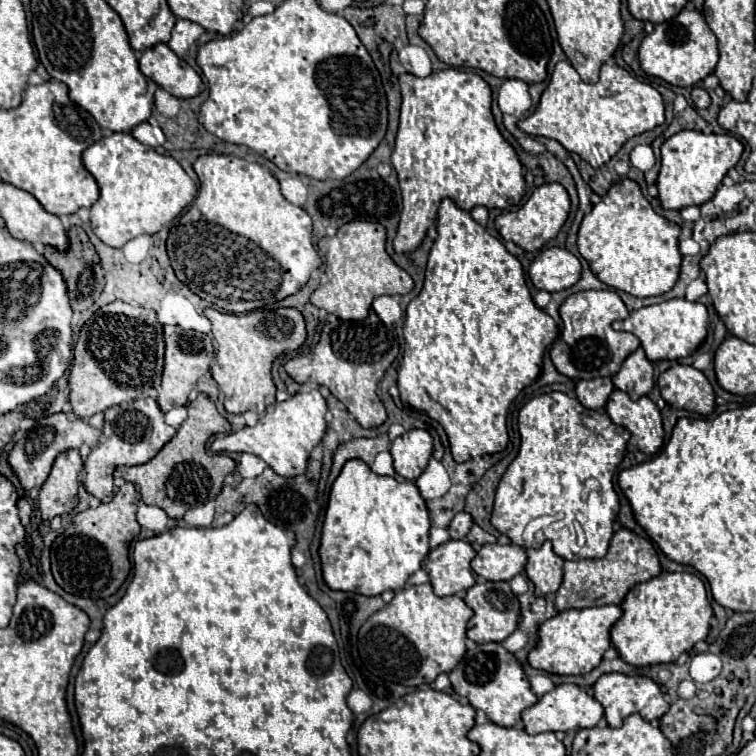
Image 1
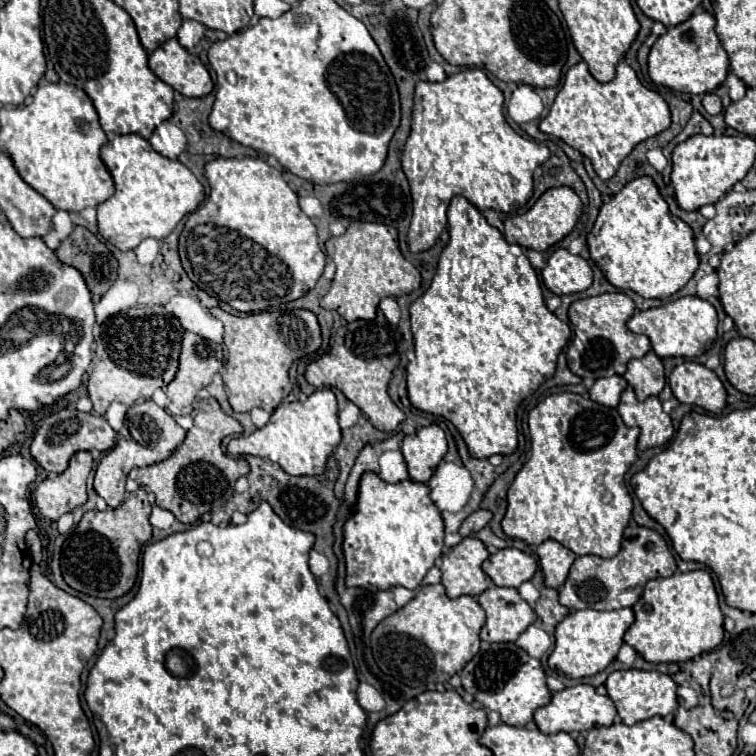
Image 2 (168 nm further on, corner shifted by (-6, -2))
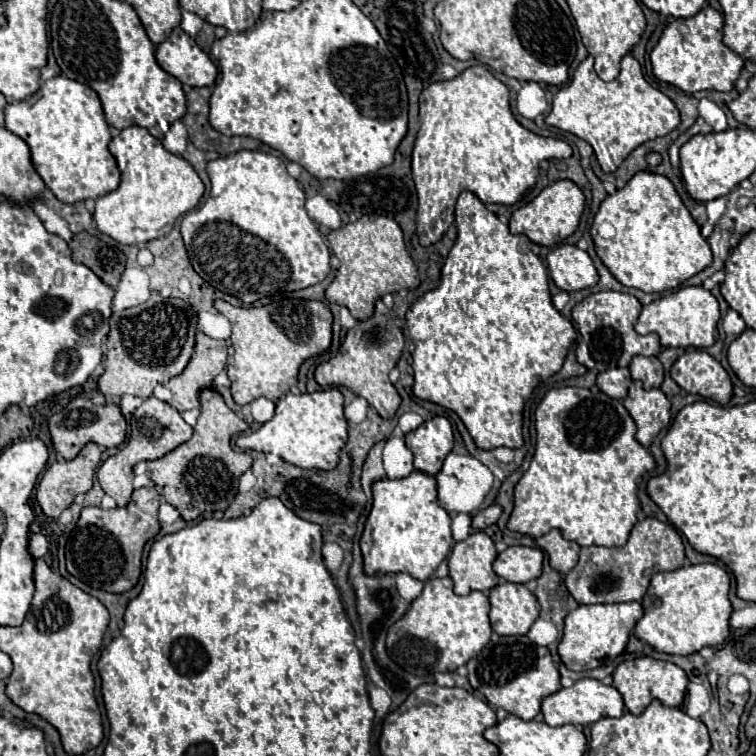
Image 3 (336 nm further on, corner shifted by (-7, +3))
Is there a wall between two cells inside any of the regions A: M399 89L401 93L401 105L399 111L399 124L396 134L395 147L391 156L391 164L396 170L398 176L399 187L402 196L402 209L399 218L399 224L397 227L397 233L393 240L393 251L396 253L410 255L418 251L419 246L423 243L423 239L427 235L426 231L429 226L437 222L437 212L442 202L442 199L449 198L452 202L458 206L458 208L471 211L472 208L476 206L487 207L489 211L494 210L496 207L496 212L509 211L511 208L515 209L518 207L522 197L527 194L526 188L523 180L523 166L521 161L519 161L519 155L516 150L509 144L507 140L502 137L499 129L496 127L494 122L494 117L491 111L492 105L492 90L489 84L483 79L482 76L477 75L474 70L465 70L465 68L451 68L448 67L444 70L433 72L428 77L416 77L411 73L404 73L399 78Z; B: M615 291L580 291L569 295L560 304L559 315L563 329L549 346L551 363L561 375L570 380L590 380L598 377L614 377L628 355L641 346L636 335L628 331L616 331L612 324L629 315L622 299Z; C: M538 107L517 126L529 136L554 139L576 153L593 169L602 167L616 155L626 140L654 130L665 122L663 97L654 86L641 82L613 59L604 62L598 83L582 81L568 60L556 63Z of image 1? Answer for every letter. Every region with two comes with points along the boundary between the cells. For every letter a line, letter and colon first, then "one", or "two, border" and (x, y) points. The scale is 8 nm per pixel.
A: one
B: one
C: one

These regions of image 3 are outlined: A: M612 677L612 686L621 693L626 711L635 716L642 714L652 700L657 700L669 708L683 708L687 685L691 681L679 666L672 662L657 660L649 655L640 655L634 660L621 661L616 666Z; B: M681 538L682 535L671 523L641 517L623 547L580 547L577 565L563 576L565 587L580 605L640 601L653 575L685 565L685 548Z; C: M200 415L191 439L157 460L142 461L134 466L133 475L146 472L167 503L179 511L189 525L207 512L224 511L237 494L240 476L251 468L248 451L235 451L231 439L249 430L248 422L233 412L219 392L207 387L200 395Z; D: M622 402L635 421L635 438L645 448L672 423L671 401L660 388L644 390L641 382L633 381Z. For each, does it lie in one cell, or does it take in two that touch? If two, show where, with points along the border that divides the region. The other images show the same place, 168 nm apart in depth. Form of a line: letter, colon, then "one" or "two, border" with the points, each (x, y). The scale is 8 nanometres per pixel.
A: one
B: one
C: one
D: one

